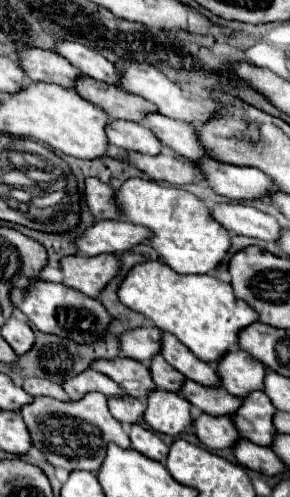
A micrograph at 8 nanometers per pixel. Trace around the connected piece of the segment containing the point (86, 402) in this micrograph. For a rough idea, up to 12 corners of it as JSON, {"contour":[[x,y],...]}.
{"contour":[[37,396],[19,412],[33,446],[67,472],[97,472],[131,446],[107,396]]}

